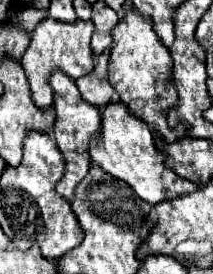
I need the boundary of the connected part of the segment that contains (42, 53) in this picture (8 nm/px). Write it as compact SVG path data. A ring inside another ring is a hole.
M46 17L38 23L38 27L32 31L32 41L26 49L26 55L22 57L22 69L26 71L30 91L32 91L32 101L40 109L48 109L54 105L54 91L50 87L50 75L54 71L62 71L74 81L88 75L94 69L94 53L90 47L90 37L94 31L92 21L82 21L78 19L74 25L66 25L62 21L56 21L52 17Z

